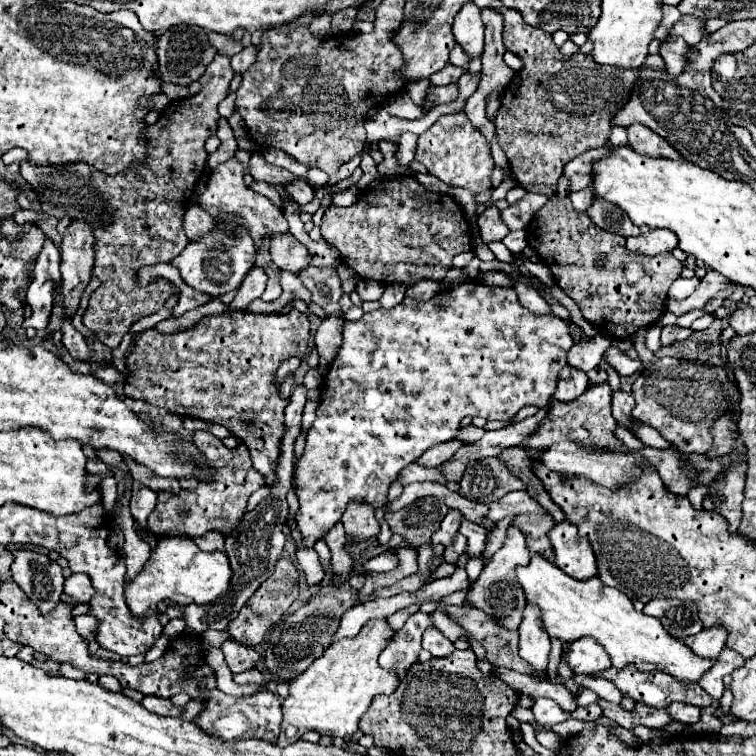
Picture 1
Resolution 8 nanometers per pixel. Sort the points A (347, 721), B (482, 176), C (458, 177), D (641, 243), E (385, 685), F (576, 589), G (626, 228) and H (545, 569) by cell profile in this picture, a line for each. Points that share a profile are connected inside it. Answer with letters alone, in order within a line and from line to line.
A E
B C
D
F H
G

